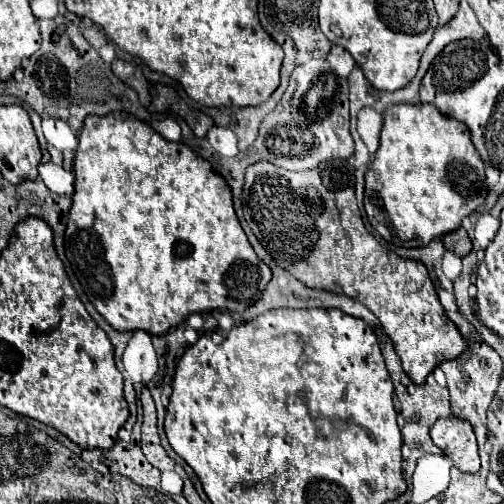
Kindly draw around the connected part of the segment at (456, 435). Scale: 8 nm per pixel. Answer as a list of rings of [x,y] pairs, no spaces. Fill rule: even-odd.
[[[440,418],[430,430],[430,436],[438,448],[450,456],[454,466],[462,472],[478,472],[480,458],[476,448],[476,436],[470,422],[462,422],[462,418]]]

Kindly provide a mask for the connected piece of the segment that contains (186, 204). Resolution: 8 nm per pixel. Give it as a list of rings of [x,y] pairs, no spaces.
[[[112,112],[108,116],[88,116],[84,120],[84,128],[80,132],[80,144],[76,150],[74,160],[74,174],[76,174],[76,192],[72,198],[72,208],[68,216],[68,226],[64,234],[64,246],[66,246],[66,258],[80,280],[88,300],[96,306],[96,310],[104,316],[104,320],[120,332],[132,332],[132,330],[146,330],[148,334],[166,334],[170,328],[178,326],[188,314],[194,312],[212,312],[224,310],[228,312],[244,312],[250,304],[254,304],[266,284],[270,282],[270,268],[254,254],[236,214],[232,208],[232,192],[226,180],[214,172],[212,164],[200,156],[196,156],[186,144],[182,142],[170,142],[162,138],[156,130],[152,130],[146,122],[140,122],[128,114]]]

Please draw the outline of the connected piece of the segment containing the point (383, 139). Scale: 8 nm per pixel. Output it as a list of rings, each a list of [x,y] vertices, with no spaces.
[[[394,104],[392,108],[388,108],[384,112],[384,126],[382,126],[382,132],[380,132],[380,146],[378,146],[378,150],[374,154],[374,160],[370,162],[370,168],[366,172],[366,192],[364,192],[366,216],[368,216],[370,224],[376,228],[376,232],[382,236],[382,240],[386,240],[388,244],[392,244],[396,248],[420,248],[420,246],[426,246],[434,238],[442,238],[444,234],[456,230],[464,216],[470,216],[478,206],[484,204],[484,198],[486,198],[484,162],[482,162],[482,158],[478,156],[476,148],[470,142],[470,130],[462,122],[438,114],[434,104]]]

